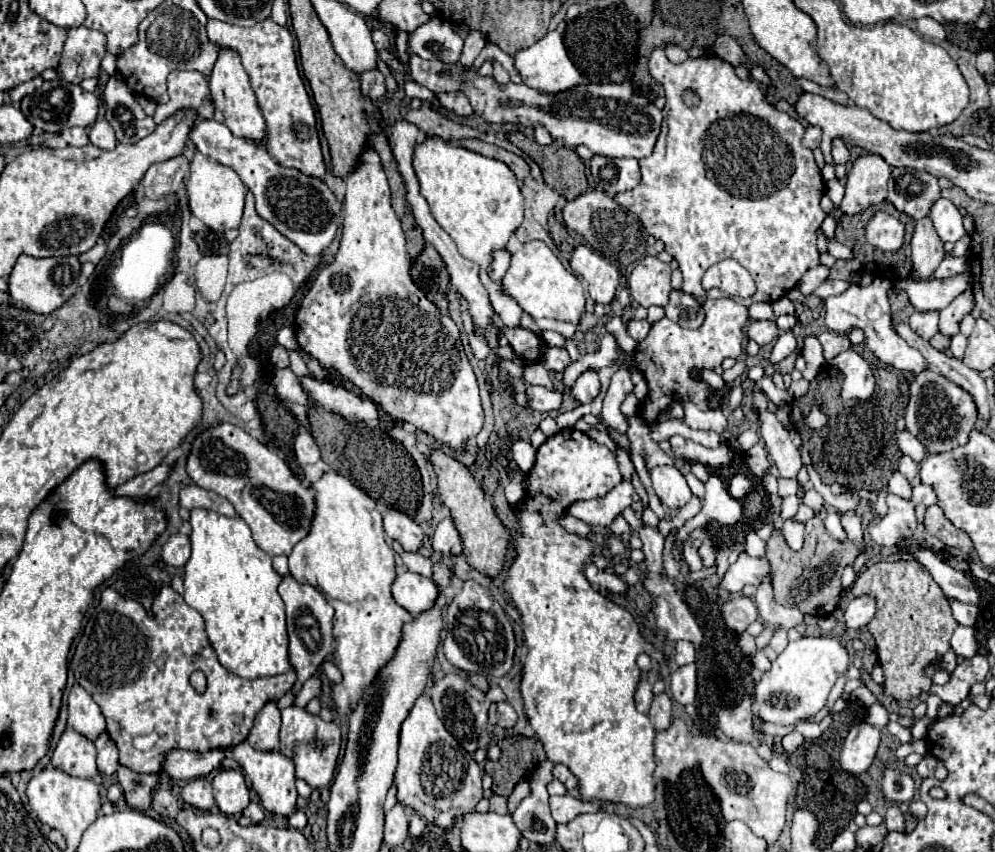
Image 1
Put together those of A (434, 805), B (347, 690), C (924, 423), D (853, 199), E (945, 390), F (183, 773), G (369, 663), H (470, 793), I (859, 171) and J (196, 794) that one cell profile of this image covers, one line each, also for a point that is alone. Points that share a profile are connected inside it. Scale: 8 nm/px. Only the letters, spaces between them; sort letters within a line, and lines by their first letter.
A H
B G
C E
D I
F
J

